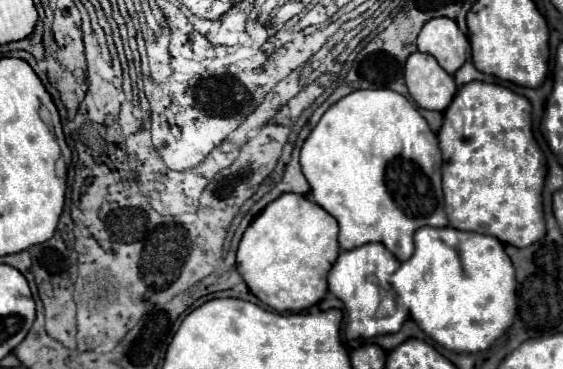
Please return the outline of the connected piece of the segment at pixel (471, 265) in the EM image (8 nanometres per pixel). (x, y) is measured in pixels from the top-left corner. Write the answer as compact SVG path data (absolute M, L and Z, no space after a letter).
M421 227L415 233L415 253L403 261L391 277L391 285L403 305L407 305L415 323L439 345L457 353L475 353L487 349L499 339L517 315L517 281L513 263L495 237L459 231L453 227Z

